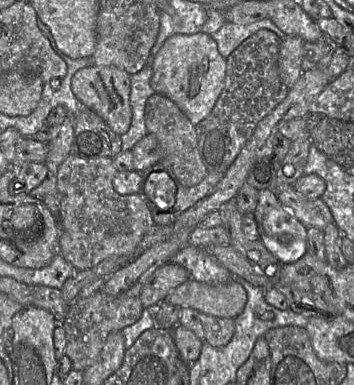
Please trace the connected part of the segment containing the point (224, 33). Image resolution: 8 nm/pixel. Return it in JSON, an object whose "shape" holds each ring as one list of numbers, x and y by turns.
{"shape":[[265,18,247,25,225,22,224,25,210,36,215,40,219,53,226,59,248,37,260,29,268,29,280,39,286,37,270,18]]}

